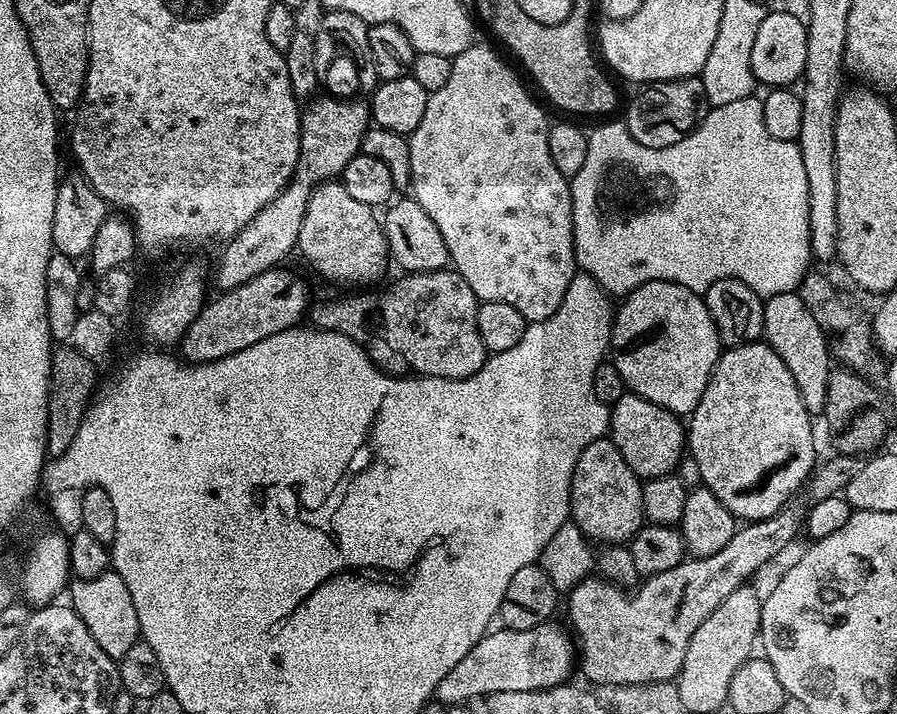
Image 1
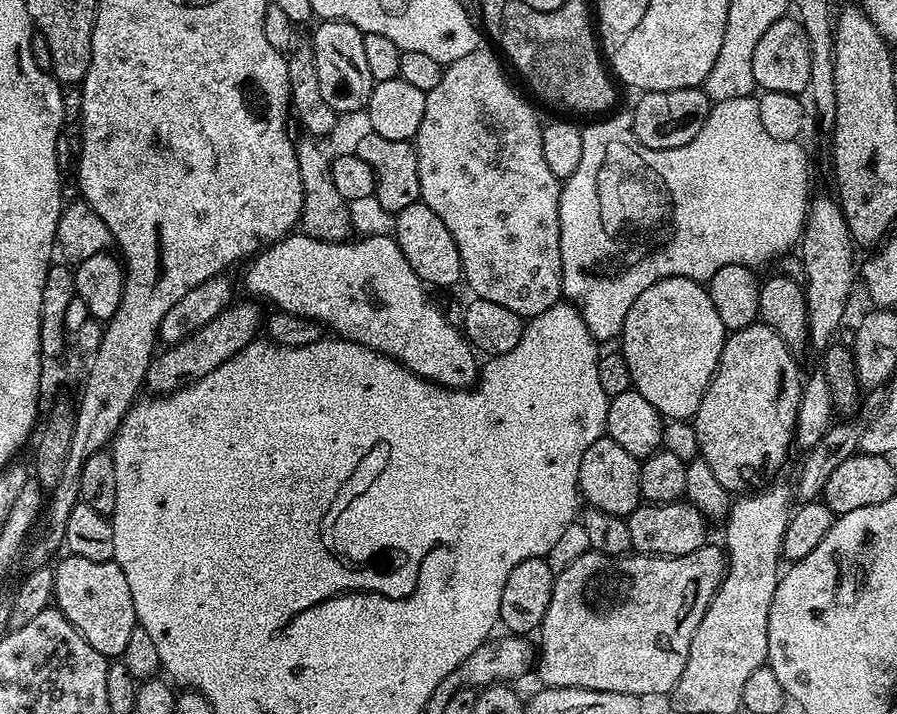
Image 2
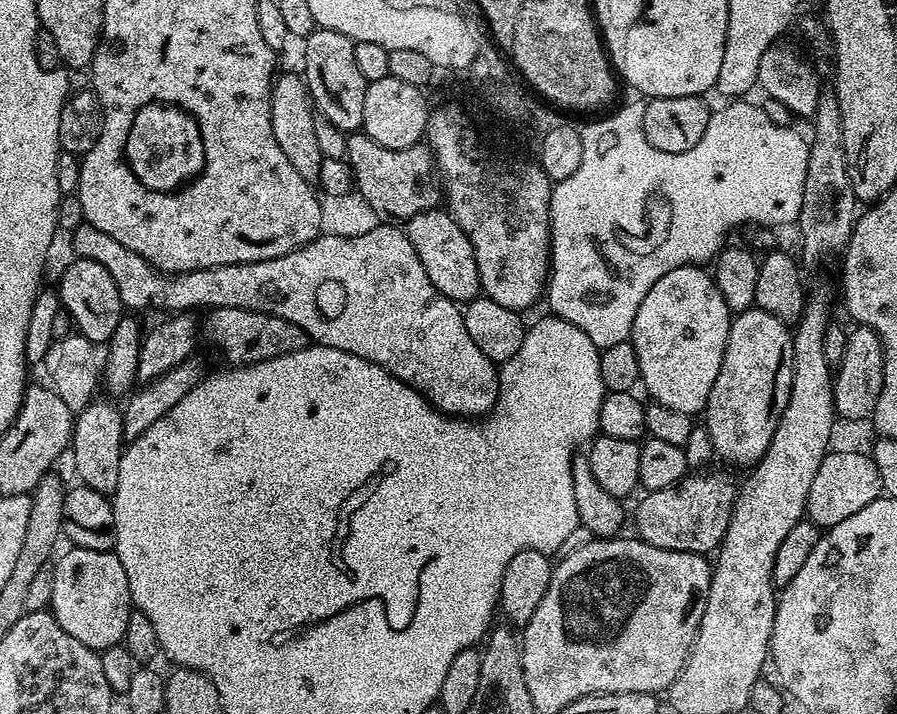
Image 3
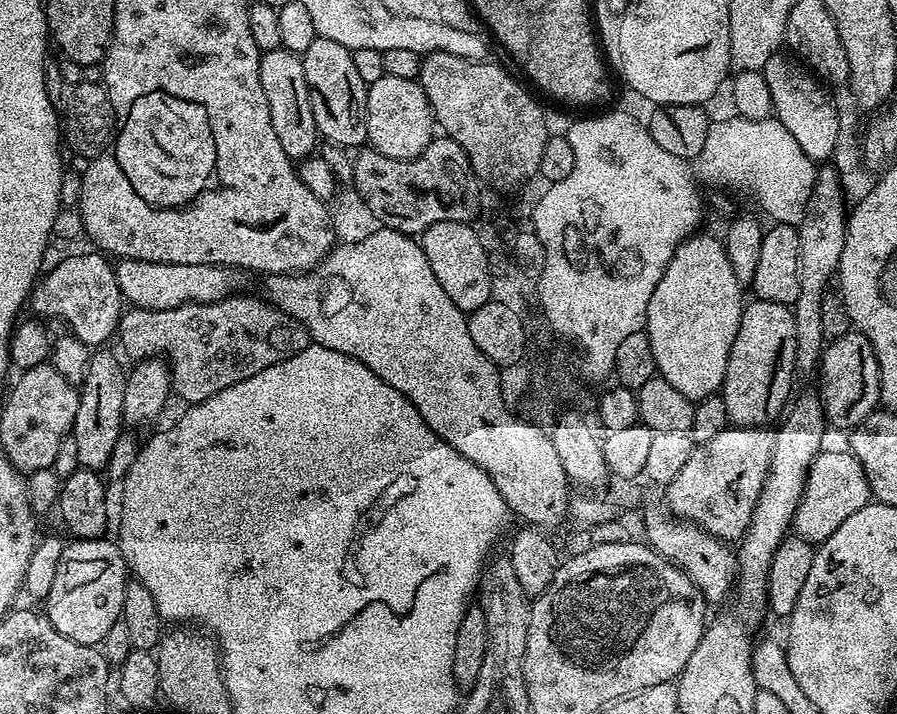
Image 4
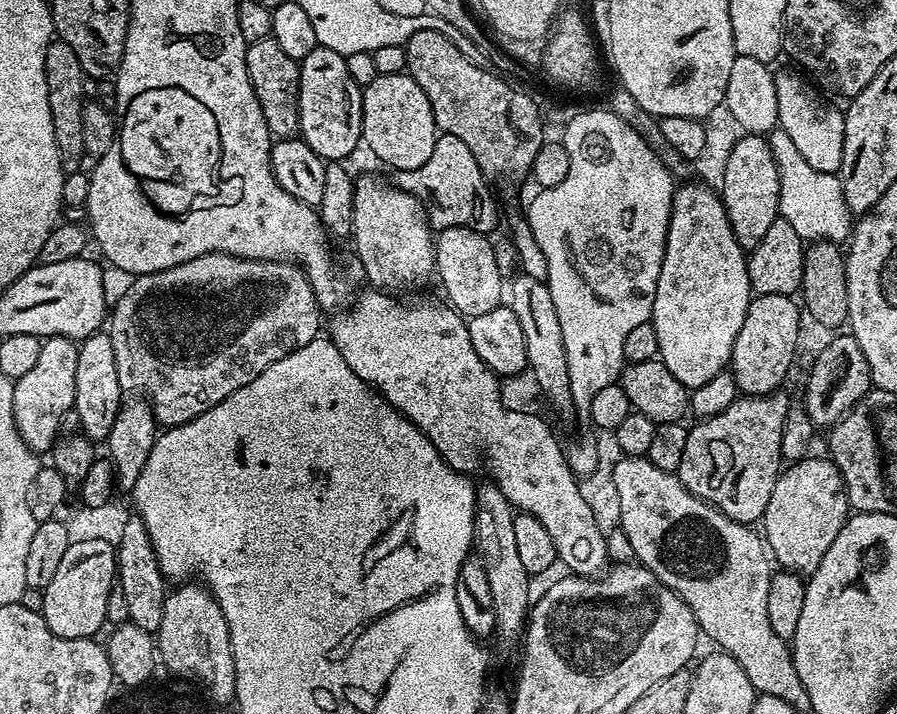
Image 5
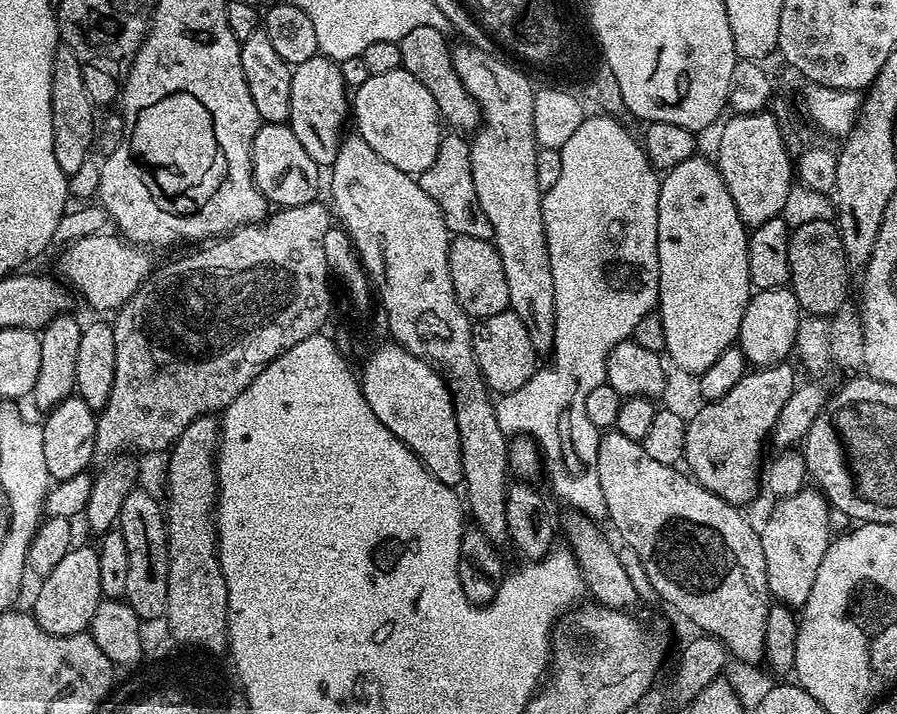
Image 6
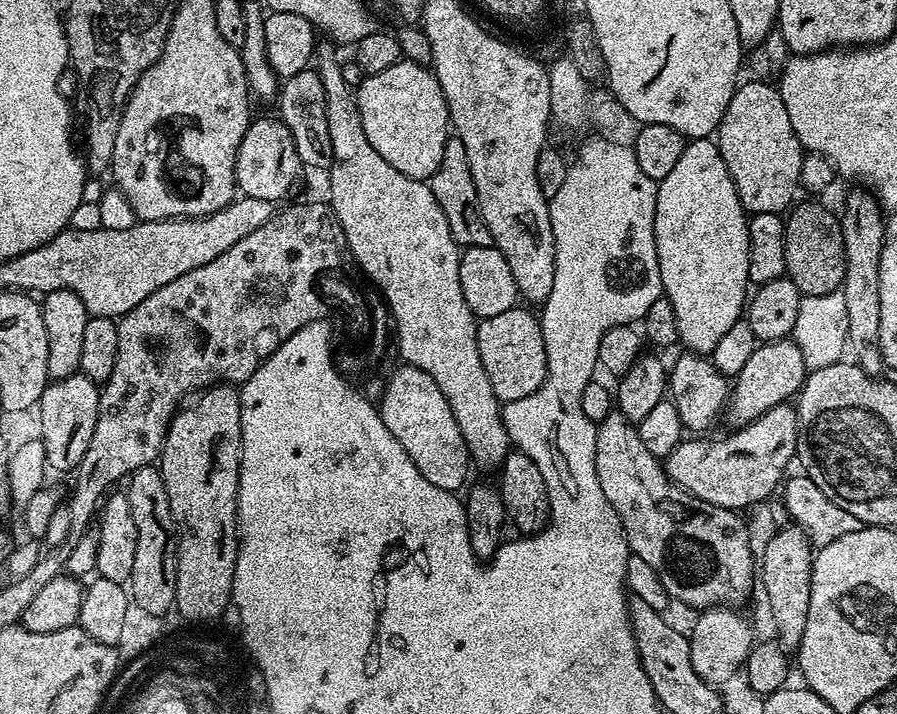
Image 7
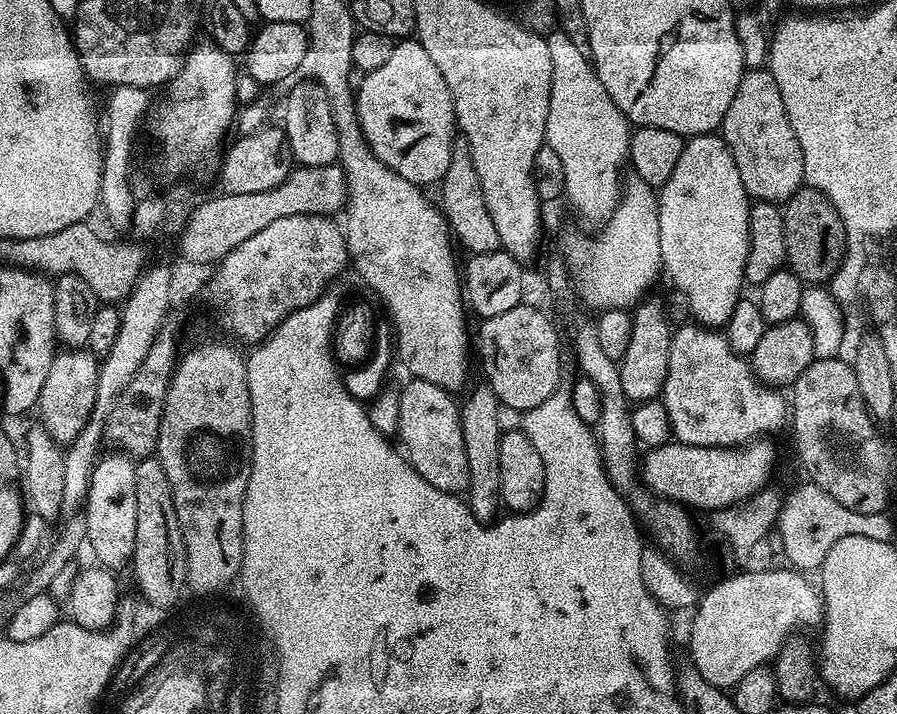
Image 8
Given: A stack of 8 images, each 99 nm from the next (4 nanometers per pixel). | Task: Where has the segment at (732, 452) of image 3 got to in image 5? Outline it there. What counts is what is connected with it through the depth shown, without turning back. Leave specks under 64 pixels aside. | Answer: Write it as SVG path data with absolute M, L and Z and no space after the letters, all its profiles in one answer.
M782 294L753 295L742 322L742 330L738 330L738 338L734 338L730 361L732 377L743 395L766 396L781 387L780 383L787 378L788 371L796 360L800 316L802 317L801 305L793 297Z

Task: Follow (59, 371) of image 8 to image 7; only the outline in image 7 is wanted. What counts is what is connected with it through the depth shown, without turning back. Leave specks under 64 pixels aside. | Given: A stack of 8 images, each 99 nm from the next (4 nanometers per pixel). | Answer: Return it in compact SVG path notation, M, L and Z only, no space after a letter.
M79 371L61 380L52 380L45 388L39 406L42 422L38 425L38 439L44 444L47 467L56 472L71 473L82 462L90 438L94 438L94 426L98 422L100 388L97 381Z

